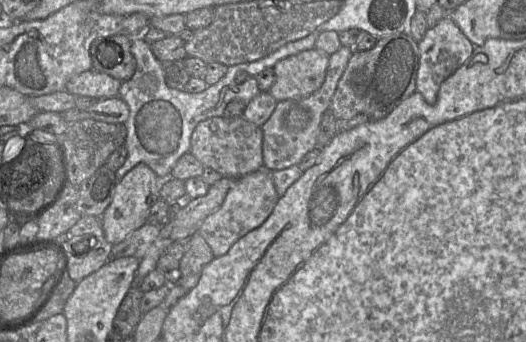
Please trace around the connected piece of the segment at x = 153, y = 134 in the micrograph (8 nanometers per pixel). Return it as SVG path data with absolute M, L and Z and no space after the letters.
M315 30L257 61L229 66L227 73L218 82L208 85L199 93L169 87L165 80L162 62L155 57L151 43L141 35L132 37L131 52L136 59L136 70L131 79L122 82L119 90L119 96L129 107L129 117L124 123L127 128L125 146L128 156L116 171L117 181L122 180L139 163L150 167L161 180L170 177L176 162L190 151L191 136L199 122L211 117L223 116L227 104L232 100L240 100L248 104L261 92L257 82L259 73L273 67L279 60L315 48L318 36L319 31Z

